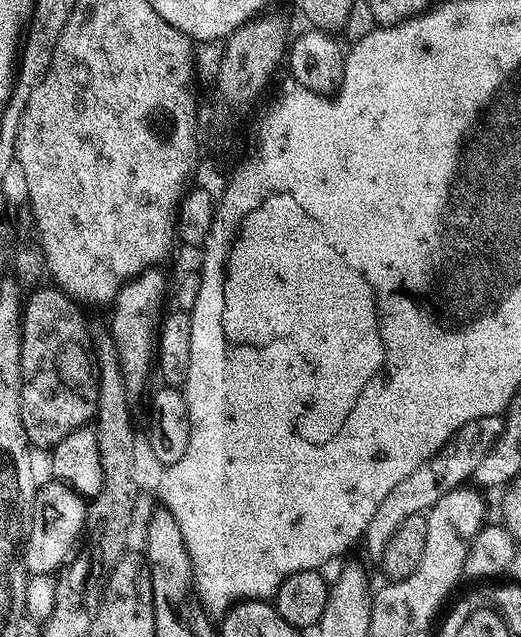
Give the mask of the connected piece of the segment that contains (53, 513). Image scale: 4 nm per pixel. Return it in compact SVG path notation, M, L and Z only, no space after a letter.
M50 480L50 483L39 485L34 497L34 510L30 514L28 533L24 538L24 549L20 554L20 561L27 575L32 574L54 574L75 553L80 539L86 529L87 503L82 496L75 493L65 483Z

